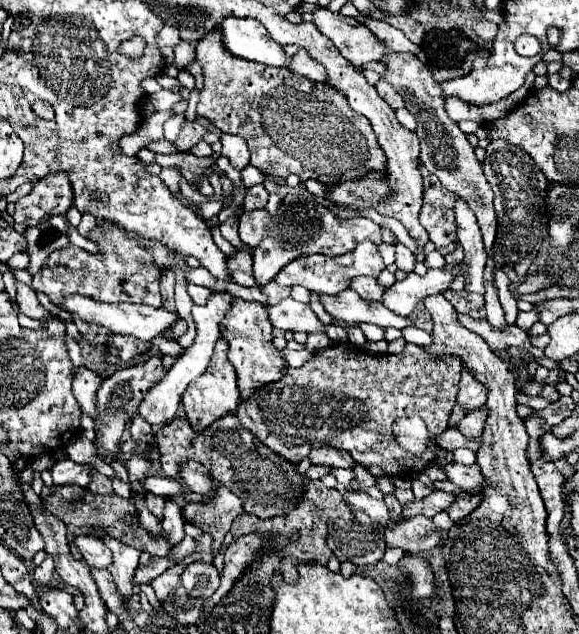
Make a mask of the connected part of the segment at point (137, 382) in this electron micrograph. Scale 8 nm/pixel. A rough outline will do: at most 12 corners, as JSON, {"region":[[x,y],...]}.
{"region":[[160,356],[116,370],[96,392],[96,448],[116,456],[124,426],[166,376]]}

